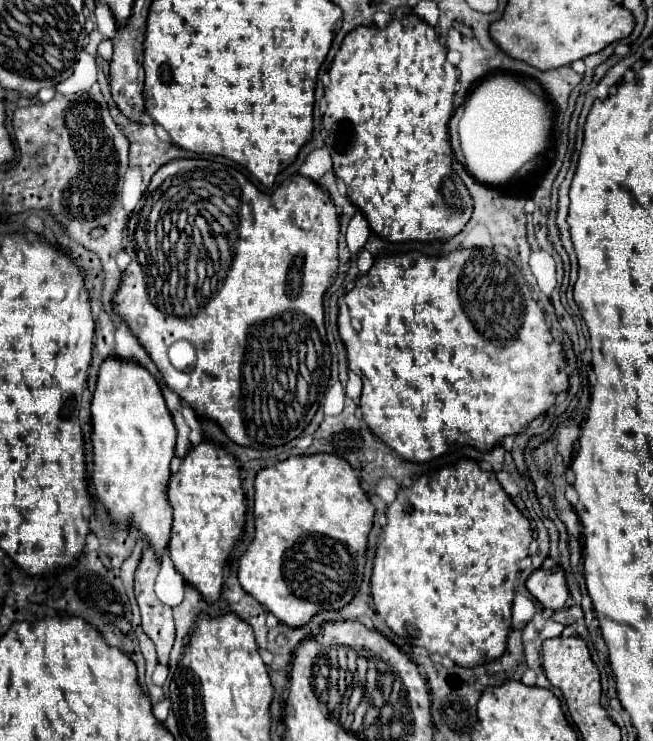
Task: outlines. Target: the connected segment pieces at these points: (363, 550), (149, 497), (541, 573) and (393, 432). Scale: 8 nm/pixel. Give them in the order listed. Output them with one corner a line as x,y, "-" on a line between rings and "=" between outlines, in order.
313,454
313,456
291,456
285,462
279,462
275,466
263,468
257,472
255,478
255,540
249,544
247,552
239,560
239,582
247,594
251,594
267,612
279,618
279,622
291,626
291,628
301,628
305,626
313,616
325,610
341,610
345,608
353,596
357,594
361,580
363,580
363,566
365,566
365,554
367,554
367,540
369,532
373,528
373,516
375,516
375,506
369,502
367,494
361,488
361,480
357,472
345,462
343,458
337,458
333,454
=
109,356
103,360
99,374
97,374
97,386
93,392
91,402
91,442
93,442
93,484
97,490
99,500
109,510
111,518
115,520
115,526
123,528
135,528
141,530
147,536
147,542
151,548
159,552
159,556
165,552
169,536
171,536
171,514
173,508
167,498
167,484
171,478
171,458
175,456
175,424
165,408
165,398
161,394
161,388
157,384
157,378
137,364
135,360
125,360
117,356
=
557,568
549,574
545,570
535,570
527,578
527,590
539,600
543,608
549,608
549,610
561,610
565,600
569,598
563,568
=
455,250
441,258
427,258
417,251
389,255
381,254
375,258
369,276
361,276
351,292
339,298
339,334
347,348
349,370
353,370
363,380
363,394
361,394
361,414
363,420
369,424
371,432
379,436
387,446
391,446
399,456
407,458
409,462
423,464
435,459
438,461
437,469
445,466
446,454
451,445
467,444
481,452
487,452
503,442
505,436
521,434
529,422
543,416
557,400
557,394
569,390
569,378
563,374
565,358
563,358
563,344
551,336
549,326
543,320
543,310
531,296
529,286
525,284
523,274
519,268
505,256
497,254
495,250

